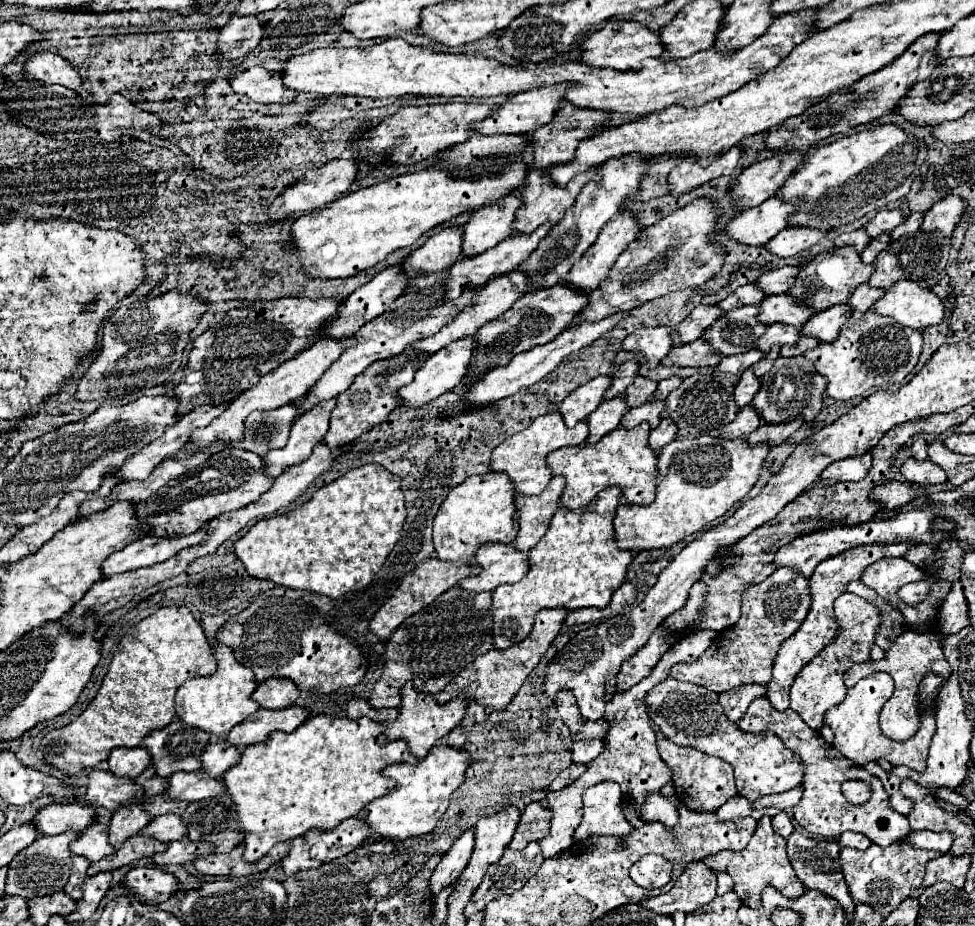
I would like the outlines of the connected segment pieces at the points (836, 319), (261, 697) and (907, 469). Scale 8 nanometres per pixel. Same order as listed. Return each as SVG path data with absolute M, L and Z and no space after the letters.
M834 305L822 313L814 313L810 321L800 329L800 337L816 337L818 341L830 343L838 337L838 331L846 323L848 315L848 305Z
M276 677L262 681L252 693L252 701L256 701L262 709L272 709L272 711L292 707L298 697L300 691L290 679L276 679Z
M906 459L900 467L900 473L906 481L916 483L920 487L928 485L942 485L946 483L946 473L932 461L918 461L918 459Z

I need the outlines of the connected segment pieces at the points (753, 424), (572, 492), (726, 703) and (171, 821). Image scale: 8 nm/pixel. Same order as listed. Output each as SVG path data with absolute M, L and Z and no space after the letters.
M746 405L744 409L738 411L738 417L736 417L732 423L728 423L728 425L724 427L722 437L726 437L726 439L748 437L758 425L760 425L760 417L758 417L758 413L754 411L752 405Z
M640 423L634 429L614 429L610 435L604 435L596 445L578 445L578 447L562 447L556 449L552 453L548 453L546 463L552 475L562 475L566 479L566 487L564 493L560 495L560 505L566 509L582 509L586 507L602 489L606 487L622 487L622 497L626 499L626 503L636 503L636 505L650 505L654 501L654 493L656 493L656 455L654 451L648 447L648 433L650 433L650 425L648 423Z
M742 685L738 689L730 689L726 693L720 693L720 705L724 709L724 715L732 721L738 723L740 717L746 713L748 705L766 693L766 687L762 685Z
M160 815L154 817L150 825L146 825L146 829L142 829L142 835L154 837L162 843L170 843L186 837L186 827L178 815Z

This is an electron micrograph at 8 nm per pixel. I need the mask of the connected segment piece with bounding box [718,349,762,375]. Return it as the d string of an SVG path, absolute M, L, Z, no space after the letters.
M752 349L748 353L742 355L732 355L732 357L724 357L722 363L718 365L722 371L726 373L734 373L734 375L742 375L746 369L750 369L754 363L758 363L762 359L762 353L758 349Z

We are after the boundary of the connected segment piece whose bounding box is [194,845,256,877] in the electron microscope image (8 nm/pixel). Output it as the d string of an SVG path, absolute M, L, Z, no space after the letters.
M242 845L234 847L230 853L226 855L206 855L206 857L196 857L194 859L194 867L200 875L248 875L248 873L254 873L256 869L246 863L242 859Z

